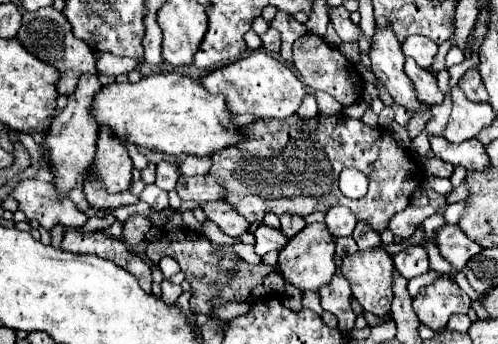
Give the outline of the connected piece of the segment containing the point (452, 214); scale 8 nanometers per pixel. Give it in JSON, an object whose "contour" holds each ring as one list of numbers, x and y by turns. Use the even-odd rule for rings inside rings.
{"contour":[[461,202,449,204,443,216,445,216,445,222,447,222,447,224,455,224,455,222,459,222,459,214,463,214,463,204,461,204]]}

